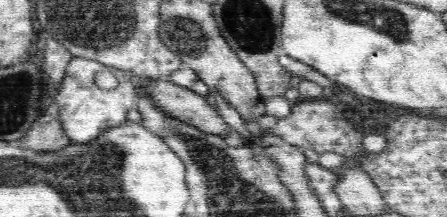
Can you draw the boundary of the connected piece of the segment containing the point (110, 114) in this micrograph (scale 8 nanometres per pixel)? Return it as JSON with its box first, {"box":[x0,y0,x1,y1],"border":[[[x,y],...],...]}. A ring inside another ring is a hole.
{"box":[55,56,138,143],"border":[[[73,56],[67,64],[65,79],[55,95],[55,103],[59,106],[59,122],[71,142],[87,143],[110,127],[127,123],[127,111],[136,106],[138,91],[137,77],[131,72],[99,63],[92,59]],[[101,71],[110,71],[119,80],[115,90],[103,91],[95,83],[95,75]]]}

